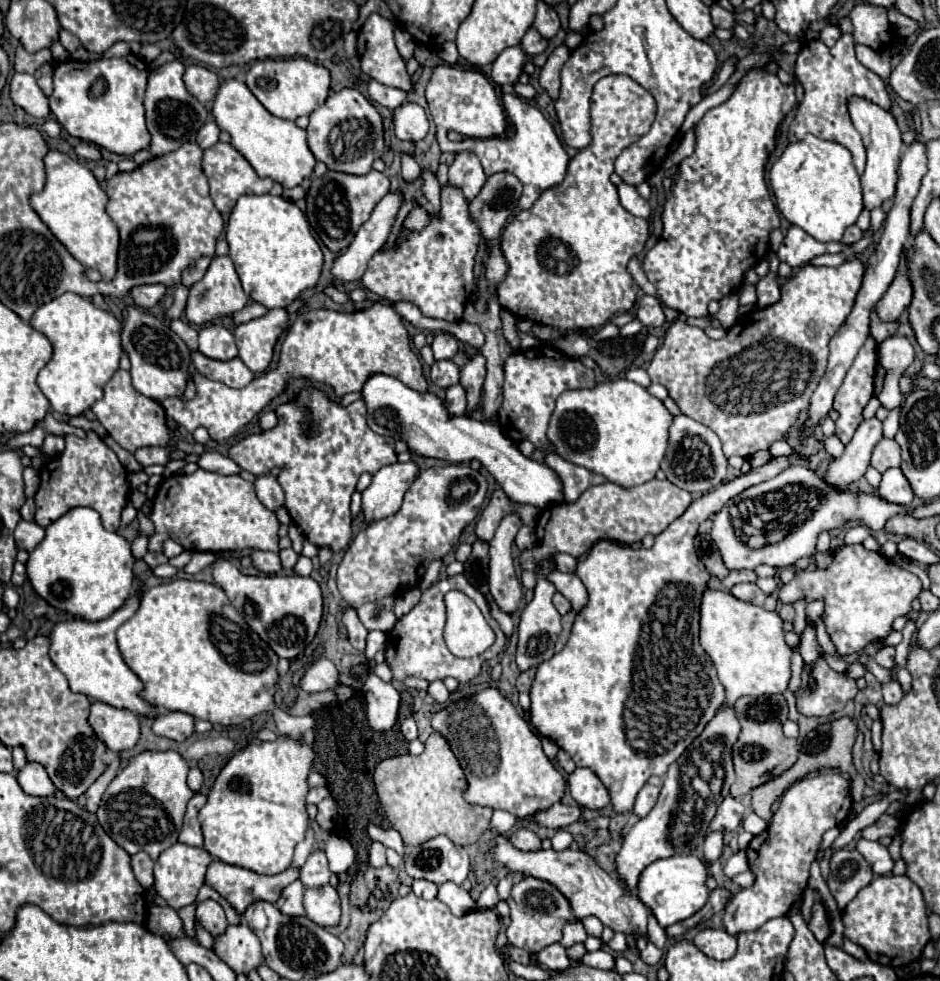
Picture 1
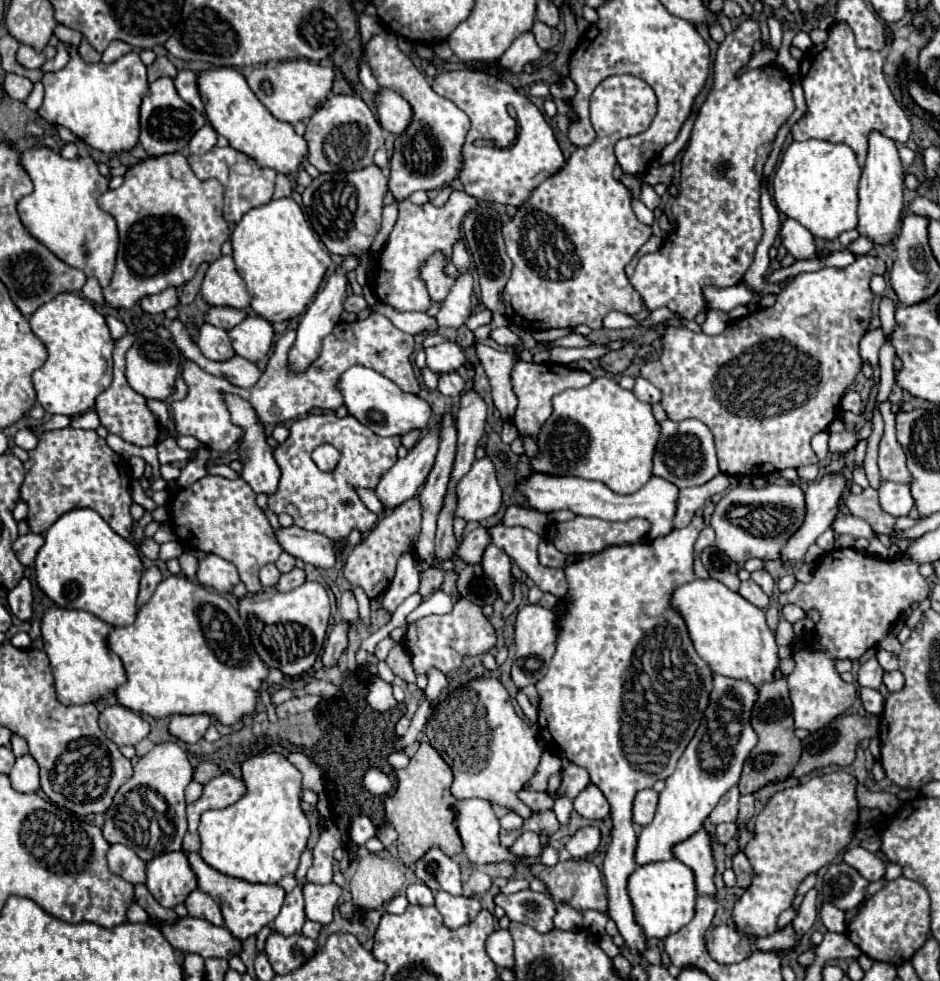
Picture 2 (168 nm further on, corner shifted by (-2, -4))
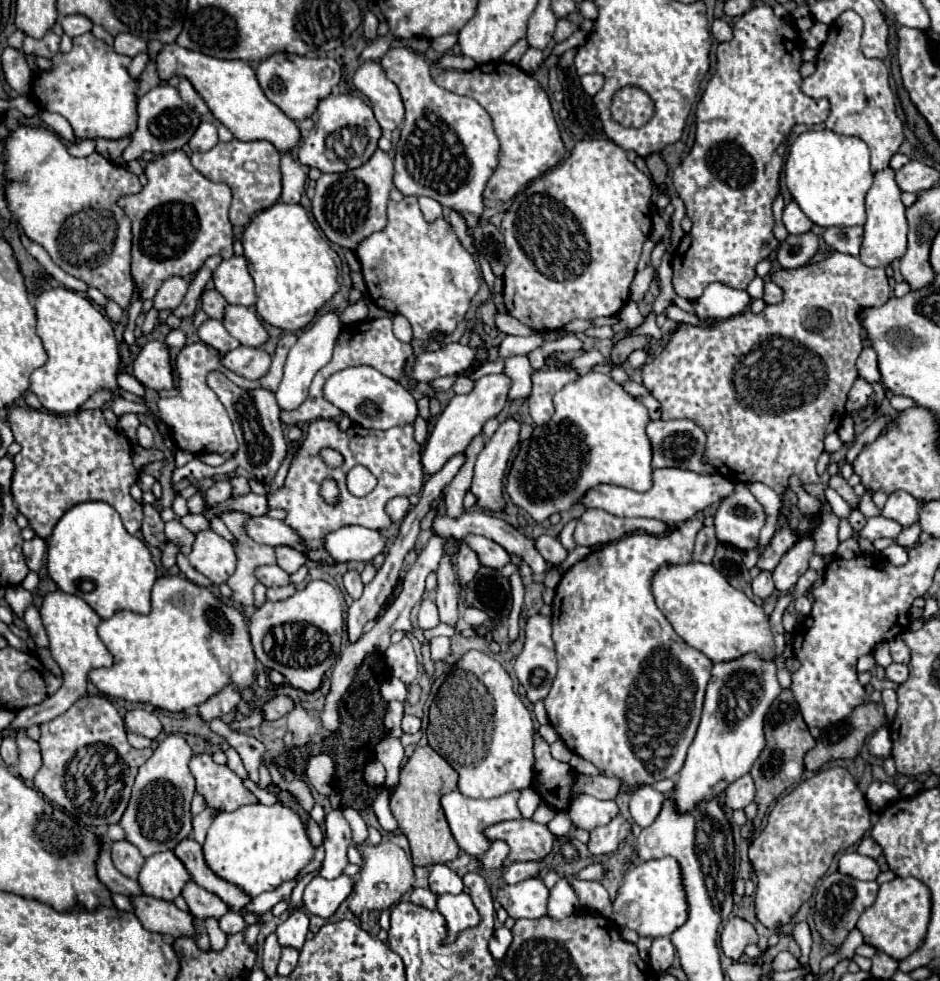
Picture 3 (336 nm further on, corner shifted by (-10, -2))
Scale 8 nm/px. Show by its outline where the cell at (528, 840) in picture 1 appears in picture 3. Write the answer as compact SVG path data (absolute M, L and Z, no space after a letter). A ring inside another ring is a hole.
M530 819L502 821L486 829L488 839L504 839L510 845L512 861L540 861L554 847L554 835L546 825Z

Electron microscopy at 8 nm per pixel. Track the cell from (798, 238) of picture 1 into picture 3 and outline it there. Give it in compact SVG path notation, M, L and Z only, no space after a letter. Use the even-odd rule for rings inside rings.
M792 201L790 205L784 207L784 217L782 217L786 229L790 235L800 235L808 233L812 229L812 221L802 213L802 209Z

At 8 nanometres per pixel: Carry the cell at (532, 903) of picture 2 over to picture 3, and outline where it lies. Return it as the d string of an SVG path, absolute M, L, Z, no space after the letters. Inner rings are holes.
M532 879L500 887L496 901L508 911L512 919L540 919L548 909L548 893L550 891L544 887L542 879Z

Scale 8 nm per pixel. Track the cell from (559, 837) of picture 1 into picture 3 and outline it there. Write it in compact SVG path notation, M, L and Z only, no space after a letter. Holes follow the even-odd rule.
M614 817L608 825L596 827L590 831L590 841L588 841L588 851L592 855L602 855L602 853L614 853L618 845L630 835L630 825L626 823L624 817Z

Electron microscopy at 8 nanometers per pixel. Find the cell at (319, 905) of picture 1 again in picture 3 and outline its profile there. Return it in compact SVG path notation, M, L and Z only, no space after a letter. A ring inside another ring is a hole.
M340 875L332 881L324 877L314 877L304 889L304 909L318 917L332 917L340 903L352 893L352 879L348 875Z

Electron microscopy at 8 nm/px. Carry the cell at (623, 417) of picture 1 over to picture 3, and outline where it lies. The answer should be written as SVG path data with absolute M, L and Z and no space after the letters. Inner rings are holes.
M590 371L590 373L582 375L578 381L572 381L572 383L568 383L568 385L564 385L562 391L556 393L556 397L554 397L554 409L556 409L556 413L552 415L550 425L546 423L544 427L536 427L534 433L532 433L532 437L530 437L528 441L522 441L522 443L520 443L520 451L518 451L518 455L516 455L516 459L514 459L514 465L512 465L512 469L510 469L508 477L506 477L506 493L510 495L510 499L512 499L520 509L528 511L536 521L544 521L544 519L548 519L552 513L562 513L562 511L570 509L572 505L576 505L578 499L582 497L582 493L588 491L590 487L598 485L598 483L612 483L612 485L628 487L628 489L632 489L632 491L648 491L648 489L652 487L652 465L650 465L650 463L652 463L652 443L648 441L648 435L644 433L646 425L650 423L648 409L646 409L636 397L632 397L630 393L626 393L624 387L622 387L620 383L616 383L610 375Z

